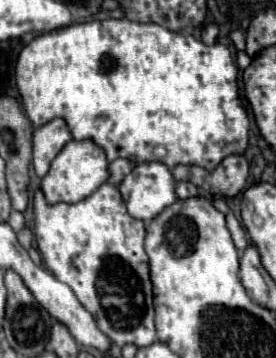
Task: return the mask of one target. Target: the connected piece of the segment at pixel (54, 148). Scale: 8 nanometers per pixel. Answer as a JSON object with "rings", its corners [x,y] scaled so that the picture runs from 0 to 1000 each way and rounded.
{"rings":[[[196,330],[174,346],[123,363],[123,380],[116,380],[123,447],[116,453],[123,453],[123,475],[145,497],[174,480],[181,453],[232,413],[232,402],[246,391],[261,391],[261,380],[225,330]]]}

